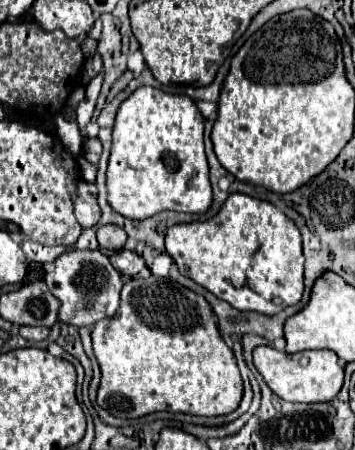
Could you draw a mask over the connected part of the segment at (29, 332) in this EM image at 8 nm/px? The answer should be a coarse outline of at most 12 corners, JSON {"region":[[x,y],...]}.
{"region":[[18,327],[18,333],[28,341],[48,337],[46,327]]}

